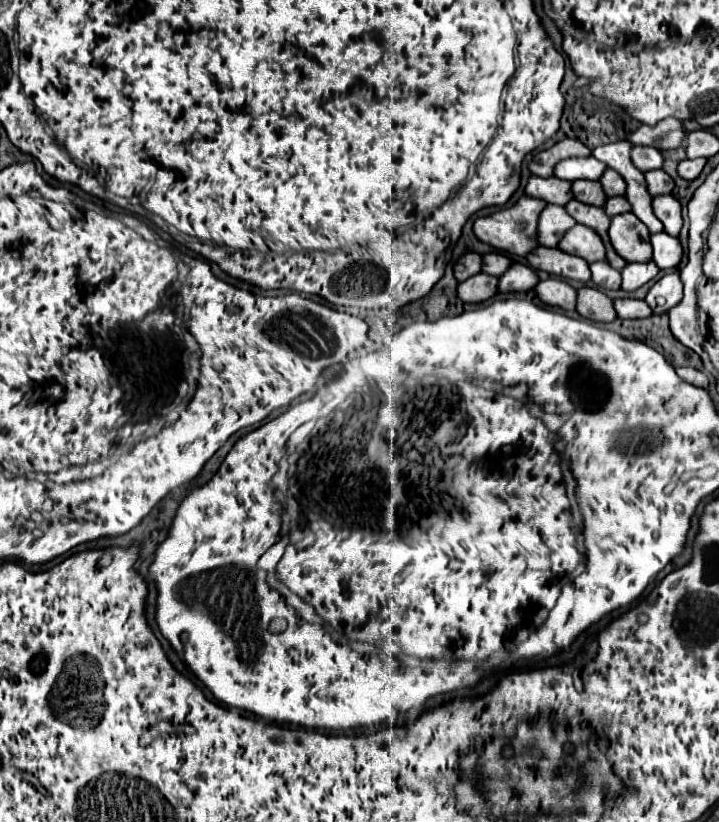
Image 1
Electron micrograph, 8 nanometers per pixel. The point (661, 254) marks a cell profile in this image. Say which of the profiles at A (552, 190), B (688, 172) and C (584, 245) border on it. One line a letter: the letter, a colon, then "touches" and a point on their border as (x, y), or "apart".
A: apart
B: apart
C: apart

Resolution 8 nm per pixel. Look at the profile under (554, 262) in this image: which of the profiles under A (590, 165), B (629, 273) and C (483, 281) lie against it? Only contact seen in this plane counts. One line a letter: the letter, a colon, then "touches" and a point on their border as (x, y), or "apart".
A: apart
B: apart
C: apart

